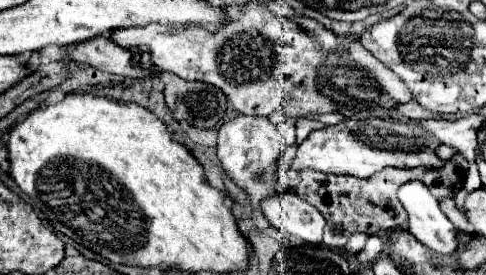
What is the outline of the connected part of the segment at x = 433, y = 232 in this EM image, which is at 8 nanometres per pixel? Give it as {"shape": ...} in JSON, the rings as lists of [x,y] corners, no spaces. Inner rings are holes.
{"shape":[[[410,181],[400,187],[398,199],[408,211],[408,231],[442,255],[452,255],[458,249],[458,229],[440,211],[438,199],[420,181]]]}

